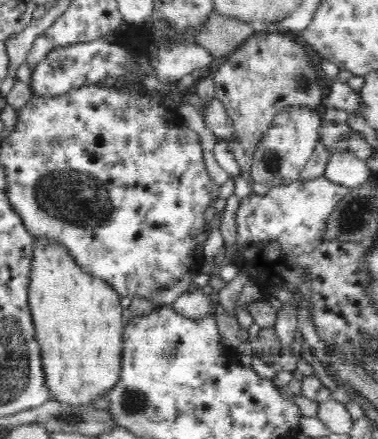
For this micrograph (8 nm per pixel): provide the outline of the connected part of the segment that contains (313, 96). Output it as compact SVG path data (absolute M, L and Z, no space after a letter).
M271 33L253 35L240 49L227 56L223 66L212 76L214 98L223 105L227 118L234 124L238 139L230 144L231 150L243 171L250 170L257 143L274 127L279 115L291 110L314 110L322 101L321 87L317 83L317 72L303 45L293 41L292 35Z

